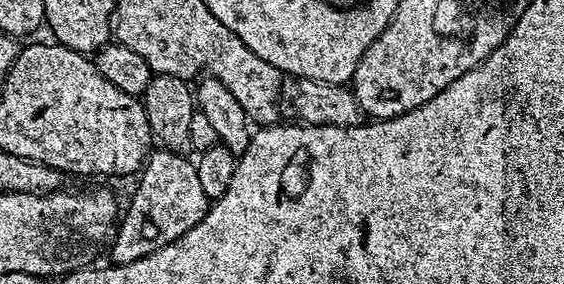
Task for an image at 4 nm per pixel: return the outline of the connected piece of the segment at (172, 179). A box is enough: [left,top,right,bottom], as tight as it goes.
[109,147,212,264]

